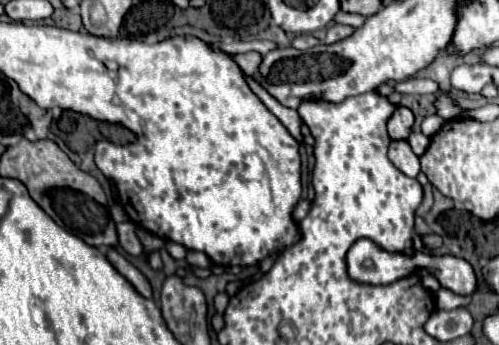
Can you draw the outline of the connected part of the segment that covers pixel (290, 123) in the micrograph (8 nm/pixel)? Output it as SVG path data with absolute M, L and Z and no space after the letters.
M245 78L247 82L249 82L249 86L253 88L253 92L263 100L263 104L281 120L281 124L289 130L289 134L291 136L295 136L297 138L297 142L303 142L303 134L301 134L301 118L299 118L299 114L295 112L295 110L291 110L291 108L285 108L283 104L279 104L265 88L261 88L253 78Z

